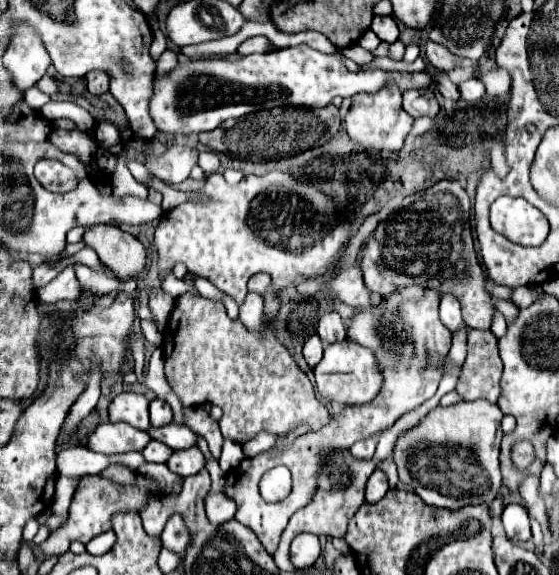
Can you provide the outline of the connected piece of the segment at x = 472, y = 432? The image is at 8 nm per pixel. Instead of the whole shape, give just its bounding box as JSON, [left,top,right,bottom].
[393,400,501,510]

